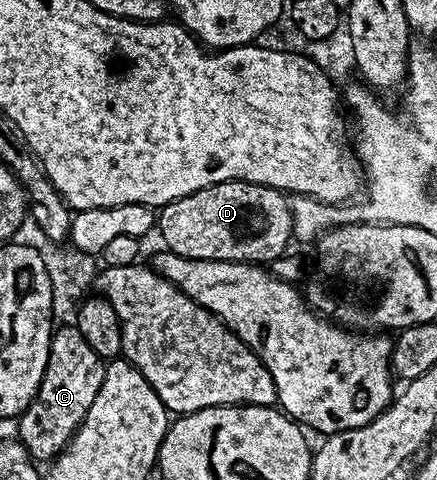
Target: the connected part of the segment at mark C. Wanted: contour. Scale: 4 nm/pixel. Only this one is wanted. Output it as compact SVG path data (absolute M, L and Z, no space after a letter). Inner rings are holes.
M57 327L53 331L50 358L46 362L46 374L42 374L38 394L27 410L18 417L18 439L26 446L33 461L51 462L68 445L82 418L86 418L86 410L90 410L94 403L98 386L102 386L105 367L105 361L98 354L94 354L94 350L90 350L86 338L82 338L76 327Z

